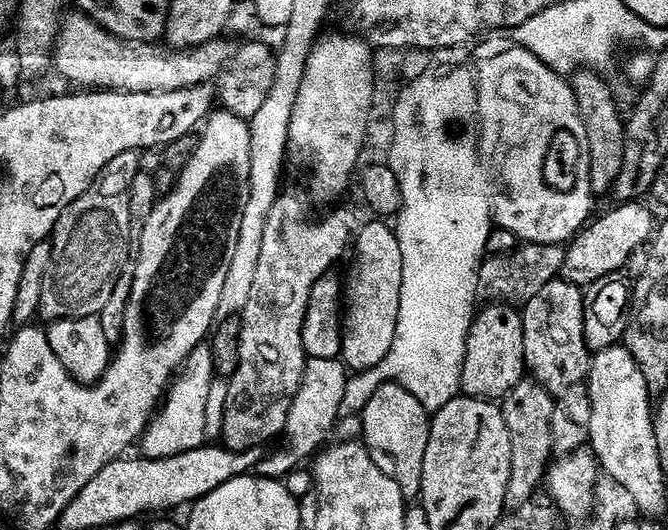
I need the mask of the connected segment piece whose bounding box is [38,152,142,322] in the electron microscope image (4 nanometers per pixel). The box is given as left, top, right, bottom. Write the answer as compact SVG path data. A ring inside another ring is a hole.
M140 152L118 154L114 162L110 162L107 172L93 183L91 188L82 194L58 218L56 231L51 237L52 270L48 274L48 283L42 286L42 302L40 303L39 319L44 322L53 320L73 320L74 318L99 317L106 310L110 298L118 296L116 287L124 276L124 267L134 256L134 229L130 214L130 190L134 186L136 173L141 171L142 158Z

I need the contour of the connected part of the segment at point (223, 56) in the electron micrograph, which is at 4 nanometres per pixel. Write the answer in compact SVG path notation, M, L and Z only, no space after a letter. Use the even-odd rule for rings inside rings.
M83 14L65 15L60 26L60 39L56 41L54 66L68 81L69 85L81 86L86 90L111 90L114 92L173 92L186 90L199 84L215 81L215 76L228 64L232 56L232 48L227 39L211 40L197 48L187 50L173 50L159 43L138 44L127 40L120 40L111 36L103 26L96 23L91 16Z

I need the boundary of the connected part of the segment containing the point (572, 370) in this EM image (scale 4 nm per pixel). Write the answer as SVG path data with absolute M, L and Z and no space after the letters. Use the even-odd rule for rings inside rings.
M557 278L546 286L529 304L523 305L524 318L524 363L531 379L537 380L548 392L562 394L574 386L587 381L592 366L592 356L587 346L584 333L584 313L586 311L585 293L576 284L571 284L567 278Z

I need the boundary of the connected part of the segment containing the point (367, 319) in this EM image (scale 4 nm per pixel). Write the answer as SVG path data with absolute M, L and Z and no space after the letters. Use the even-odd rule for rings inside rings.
M376 223L380 224L368 224L361 232L359 229L354 240L356 257L352 260L348 280L346 276L342 360L356 374L378 366L378 362L390 354L402 319L402 246L391 223Z

